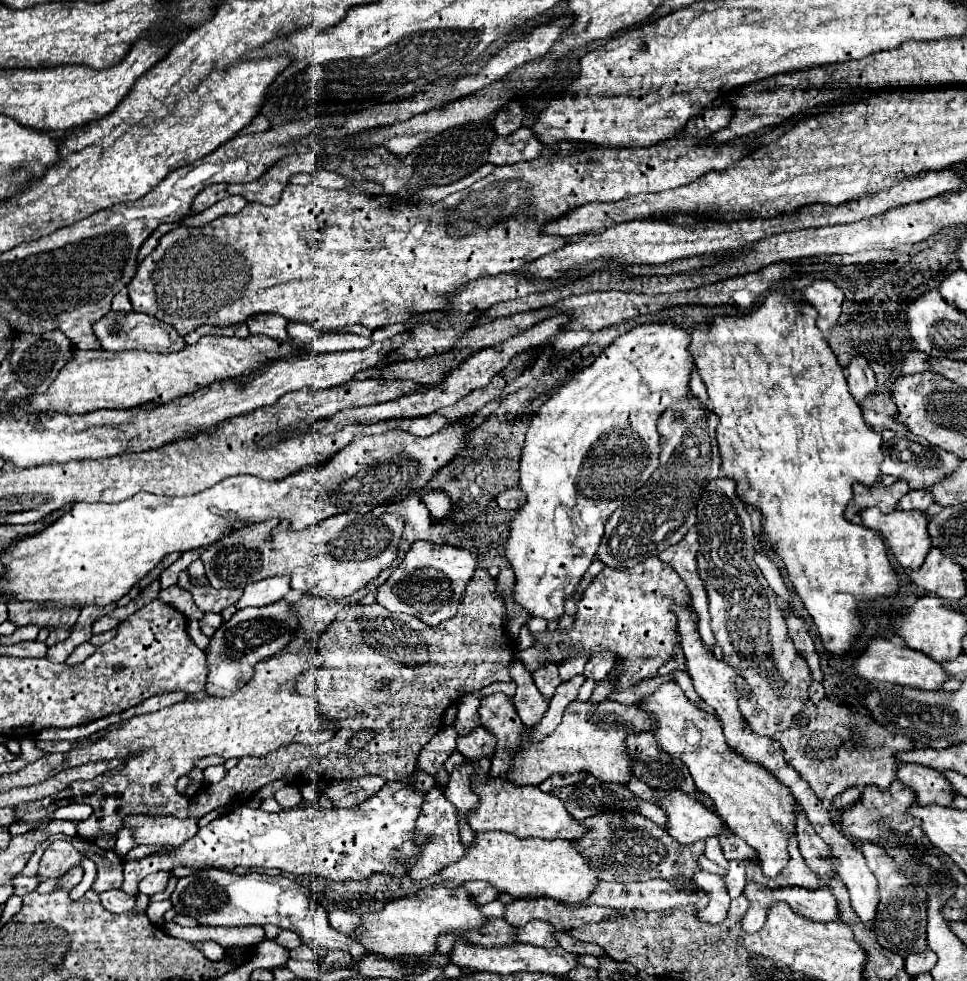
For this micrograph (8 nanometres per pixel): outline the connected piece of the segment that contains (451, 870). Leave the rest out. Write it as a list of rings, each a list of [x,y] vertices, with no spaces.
[[[503,831],[475,833],[475,843],[467,849],[461,861],[455,861],[441,869],[443,881],[461,885],[465,881],[487,881],[495,889],[509,893],[515,899],[551,897],[555,901],[585,901],[597,883],[595,871],[587,867],[587,861],[575,847],[575,841],[567,839],[519,839]]]

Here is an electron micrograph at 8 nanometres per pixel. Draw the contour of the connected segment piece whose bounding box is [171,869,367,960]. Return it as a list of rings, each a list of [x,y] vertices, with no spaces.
[[[205,869],[205,871],[193,873],[189,877],[181,877],[177,881],[177,887],[175,887],[173,895],[171,895],[171,903],[181,915],[193,917],[199,925],[205,925],[205,927],[239,927],[239,925],[267,925],[267,923],[273,923],[281,929],[295,931],[301,937],[302,943],[309,945],[311,949],[317,949],[317,947],[347,949],[352,958],[357,960],[367,954],[363,945],[359,945],[351,937],[335,931],[329,925],[327,911],[317,901],[313,901],[311,891],[305,885],[301,885],[295,879],[289,879],[285,875],[279,875],[279,877],[269,877],[269,875],[261,875],[261,873],[235,875],[231,871],[225,871],[225,869]]]

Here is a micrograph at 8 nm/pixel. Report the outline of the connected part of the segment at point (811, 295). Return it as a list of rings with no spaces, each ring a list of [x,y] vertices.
[[[815,279],[805,289],[803,297],[819,311],[817,325],[823,333],[827,333],[841,315],[841,303],[845,299],[843,291],[831,279]]]

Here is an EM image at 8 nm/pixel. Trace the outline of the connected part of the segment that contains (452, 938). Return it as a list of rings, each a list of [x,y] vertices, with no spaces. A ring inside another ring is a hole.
[[[451,933],[440,935],[437,941],[436,952],[439,954],[448,954],[449,949],[453,947],[455,941],[465,941],[465,939],[461,939],[461,937],[457,937],[457,935]]]

